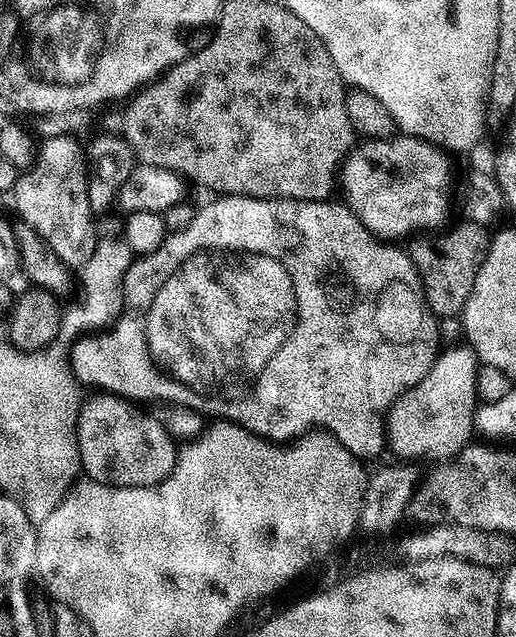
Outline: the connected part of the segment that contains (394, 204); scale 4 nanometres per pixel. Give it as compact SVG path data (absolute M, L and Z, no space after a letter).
M419 137L366 139L355 144L340 165L340 193L342 189L345 204L366 230L379 239L409 238L423 231L438 231L450 217L450 188L454 185L450 157L447 150Z

